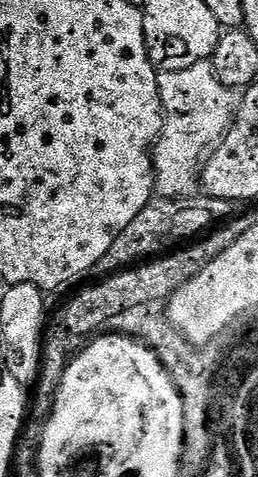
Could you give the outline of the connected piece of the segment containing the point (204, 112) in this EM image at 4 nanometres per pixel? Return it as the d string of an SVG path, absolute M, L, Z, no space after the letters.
M211 61L199 62L178 72L158 73L164 127L152 151L156 168L156 194L162 198L186 198L197 193L206 155L224 137L236 116L237 91L222 84Z

